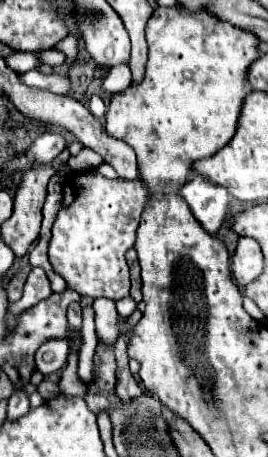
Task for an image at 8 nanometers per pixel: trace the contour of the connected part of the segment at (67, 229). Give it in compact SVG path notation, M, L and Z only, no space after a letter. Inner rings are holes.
M80 171L64 177L62 203L52 225L50 265L84 297L118 301L128 297L130 273L124 253L136 241L140 215L150 201L150 191L140 181L106 179L98 171Z

